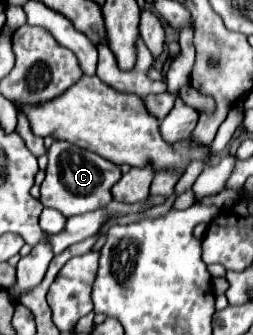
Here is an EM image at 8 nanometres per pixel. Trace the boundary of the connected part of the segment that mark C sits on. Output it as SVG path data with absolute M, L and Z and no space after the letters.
M53 142L47 150L49 164L45 170L45 180L41 184L41 204L59 210L63 216L71 218L77 214L93 212L105 208L111 200L111 188L121 180L121 168L89 150L75 148L67 142Z

